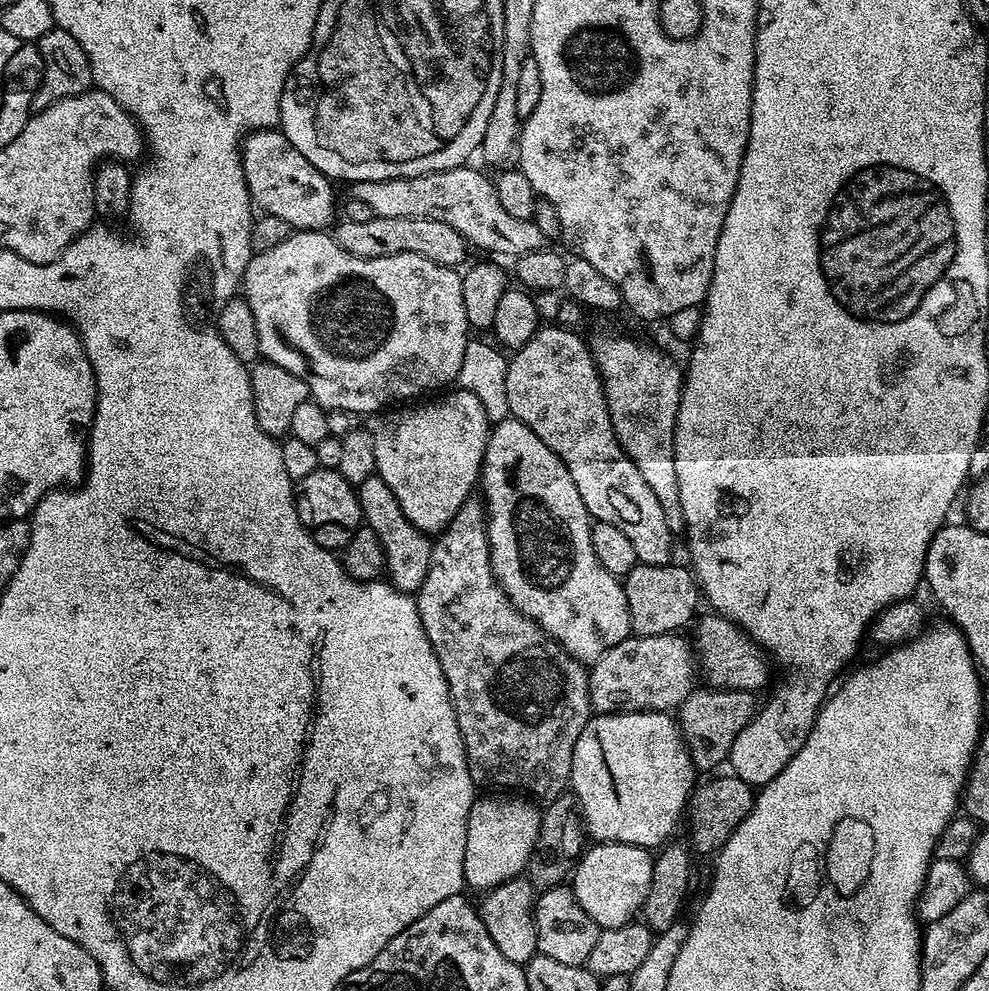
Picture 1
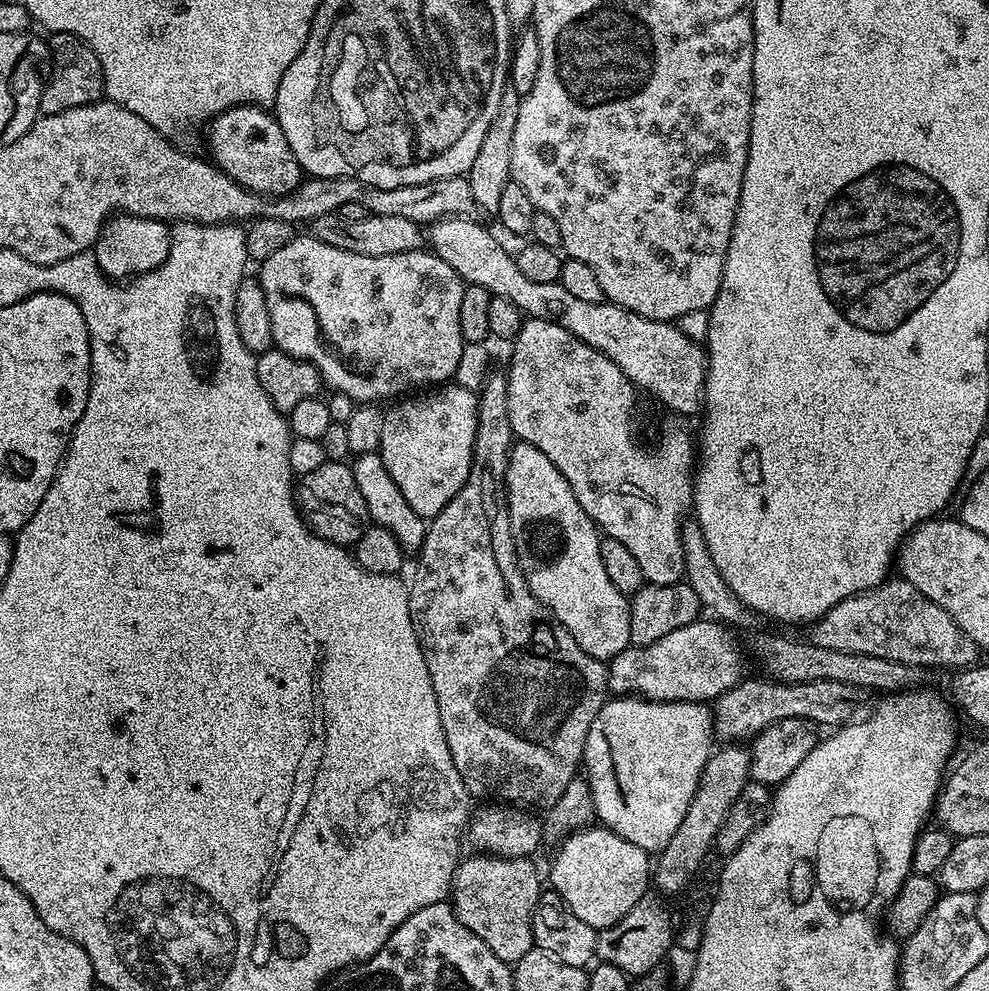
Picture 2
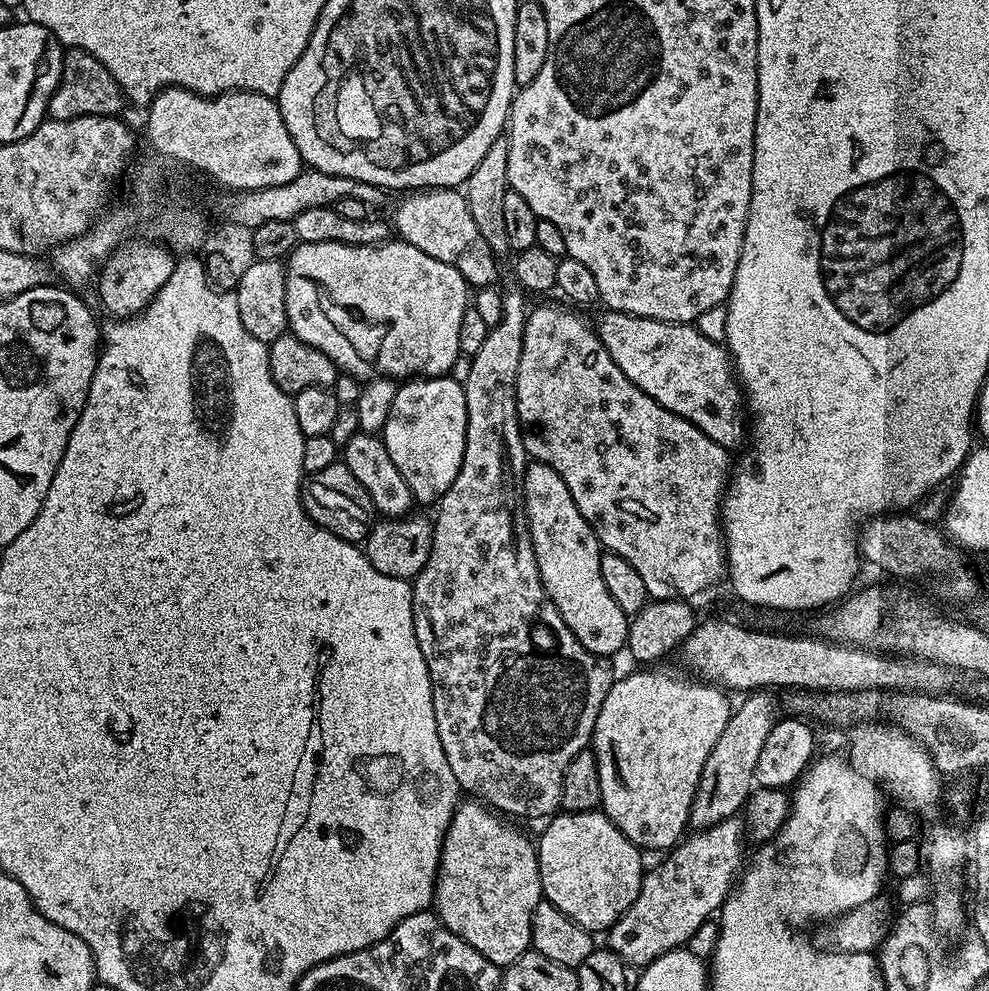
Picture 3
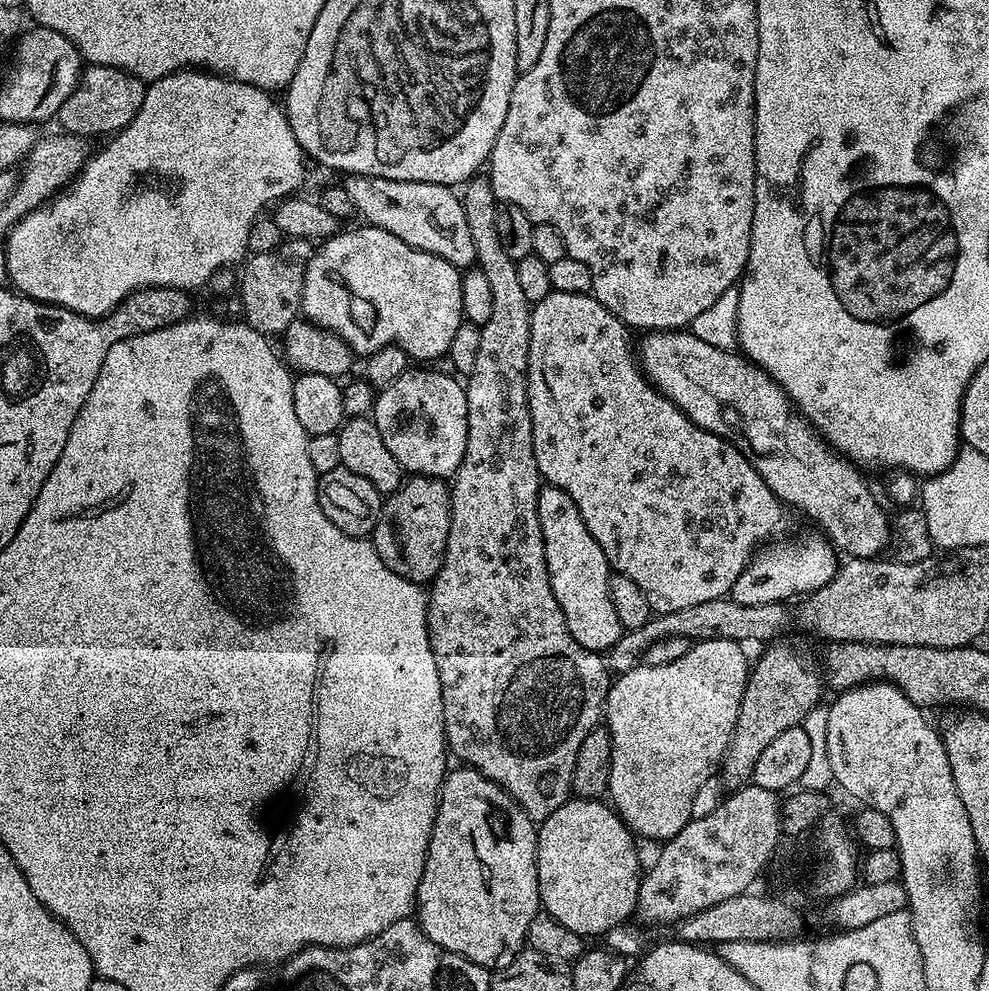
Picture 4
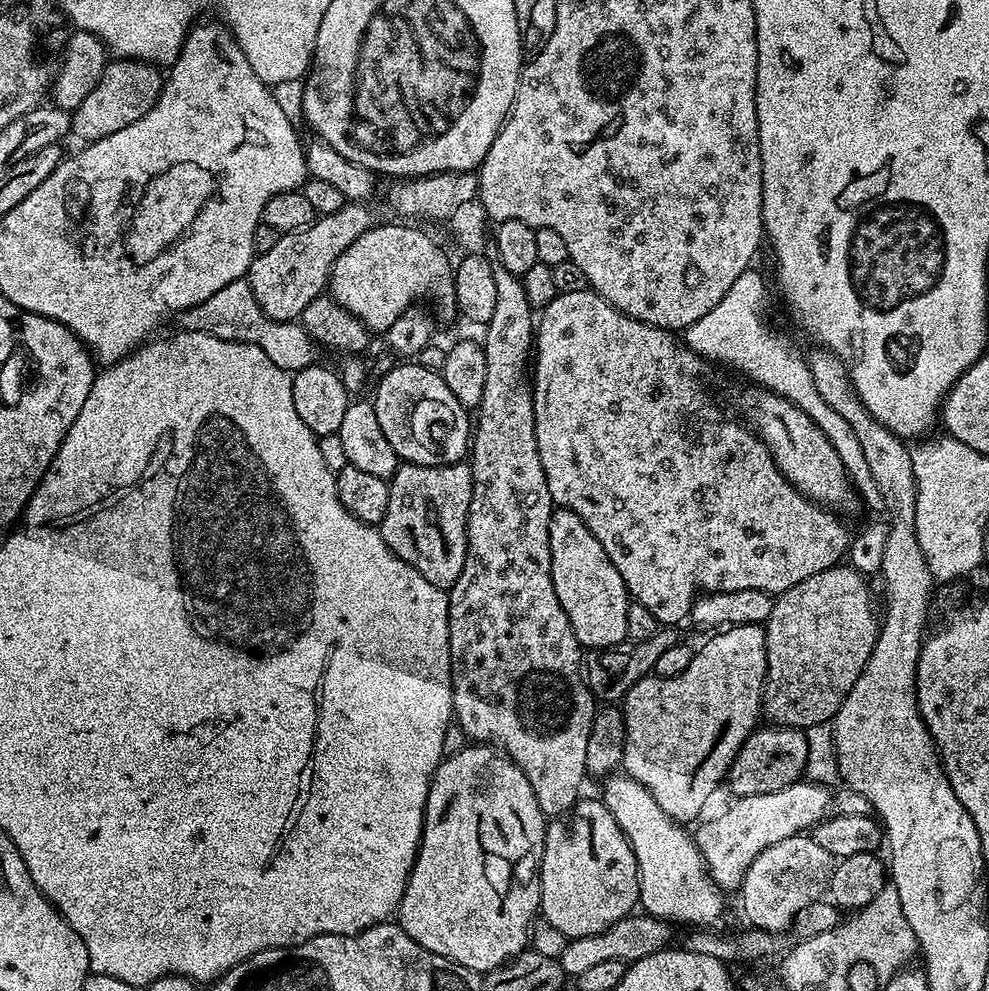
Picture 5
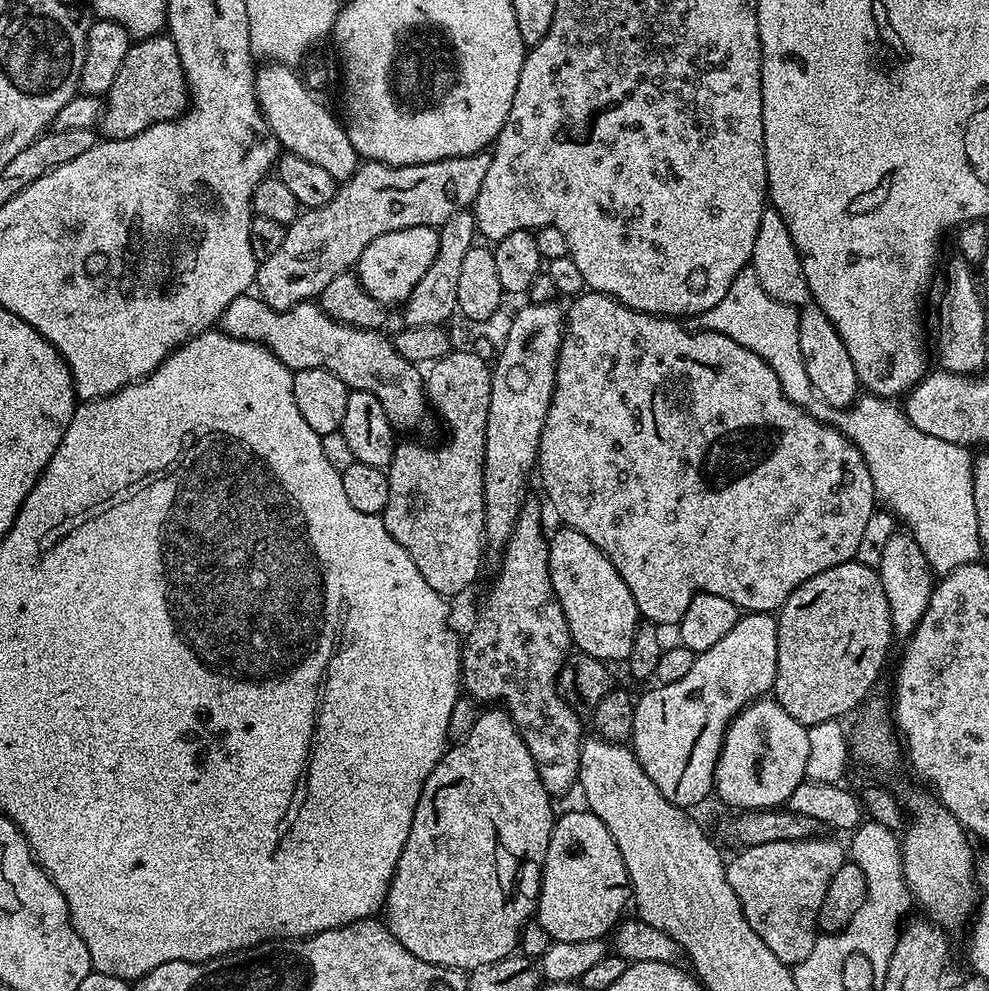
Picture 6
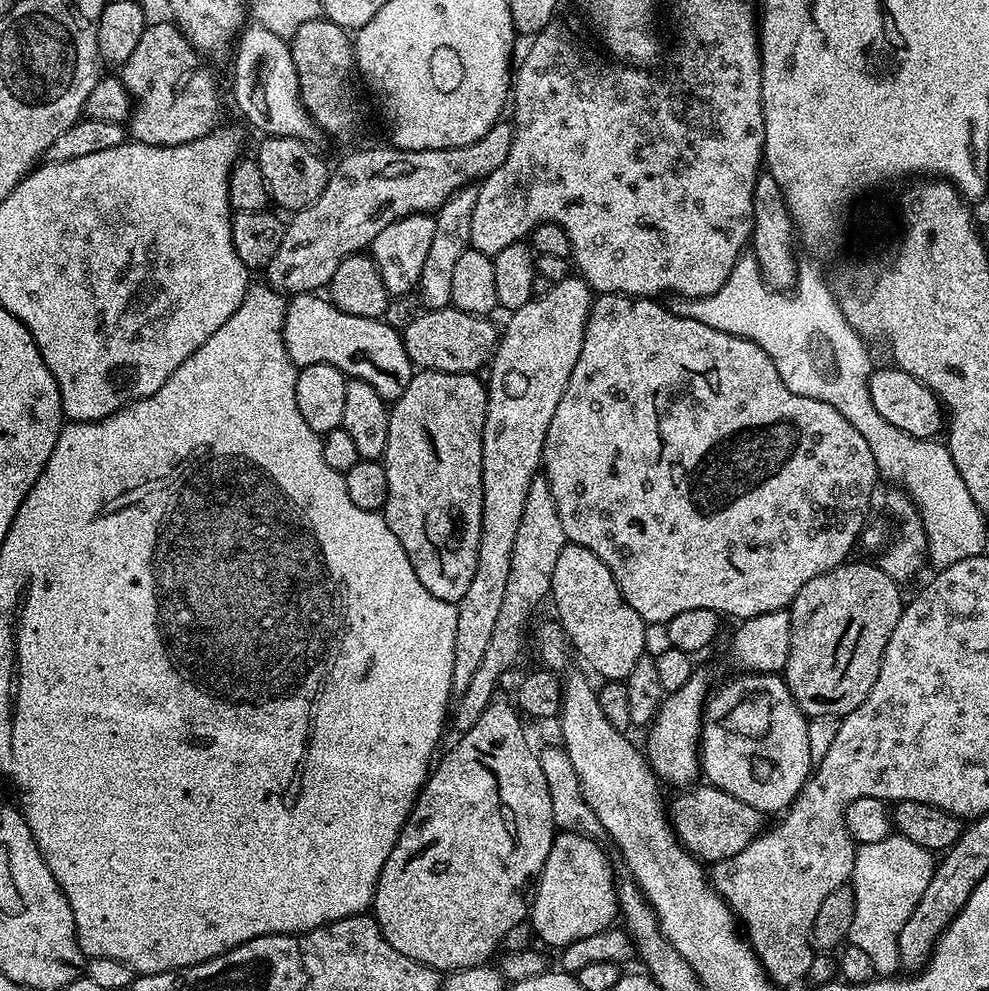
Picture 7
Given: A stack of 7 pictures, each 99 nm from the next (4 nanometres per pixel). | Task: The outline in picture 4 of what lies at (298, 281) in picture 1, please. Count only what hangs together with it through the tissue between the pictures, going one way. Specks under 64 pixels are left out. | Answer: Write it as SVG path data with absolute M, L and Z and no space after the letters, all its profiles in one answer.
M359 226L349 232L337 231L313 251L304 268L300 310L303 319L322 326L352 347L357 357L367 358L373 352L395 344L413 361L431 362L448 354L458 326L465 323L462 310L461 269L429 252L406 246L390 230Z

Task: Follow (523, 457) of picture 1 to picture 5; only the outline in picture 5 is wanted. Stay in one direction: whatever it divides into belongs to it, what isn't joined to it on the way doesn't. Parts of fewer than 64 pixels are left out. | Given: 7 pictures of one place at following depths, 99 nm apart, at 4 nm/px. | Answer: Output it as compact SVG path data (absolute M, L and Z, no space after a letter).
M557 507L550 518L550 566L554 594L558 594L558 602L570 618L577 642L588 650L603 650L628 640L628 587L622 582L622 574L614 570L606 550L602 550L602 542L568 508Z

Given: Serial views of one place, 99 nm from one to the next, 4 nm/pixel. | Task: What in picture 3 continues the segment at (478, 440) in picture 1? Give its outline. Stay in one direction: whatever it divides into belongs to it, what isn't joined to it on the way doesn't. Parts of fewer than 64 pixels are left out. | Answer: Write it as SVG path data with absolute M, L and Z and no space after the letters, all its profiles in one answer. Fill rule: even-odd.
M416 378L401 383L394 394L396 416L392 416L392 424L400 420L400 432L396 432L396 428L386 422L382 433L394 466L398 466L402 478L406 478L406 486L410 486L413 501L420 503L421 500L429 506L435 505L446 494L446 490L450 490L454 478L458 478L466 450L466 438L448 440L448 432L452 432L452 428L466 428L468 421L464 386L461 384L456 388L458 383L428 384L428 400L432 400L432 392L436 392L436 396L440 396L440 404L424 404L424 408L416 404L416 400L420 400L420 392L424 392L424 388L416 388ZM452 388L456 388L456 408L460 408L460 412L452 412ZM444 392L448 392L448 396L444 396ZM424 420L428 420L428 432L424 432L424 428L404 428L404 424L424 424ZM456 420L460 420L460 424L456 424Z

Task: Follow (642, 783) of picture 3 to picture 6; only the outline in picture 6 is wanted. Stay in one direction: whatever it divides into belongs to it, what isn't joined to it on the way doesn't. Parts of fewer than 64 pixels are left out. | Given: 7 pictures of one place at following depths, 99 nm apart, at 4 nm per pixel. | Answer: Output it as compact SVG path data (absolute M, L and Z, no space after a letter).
M750 612L718 642L707 645L678 682L656 684L635 701L630 747L650 782L665 798L692 810L714 792L716 763L728 725L743 708L772 692L778 670L776 616Z

